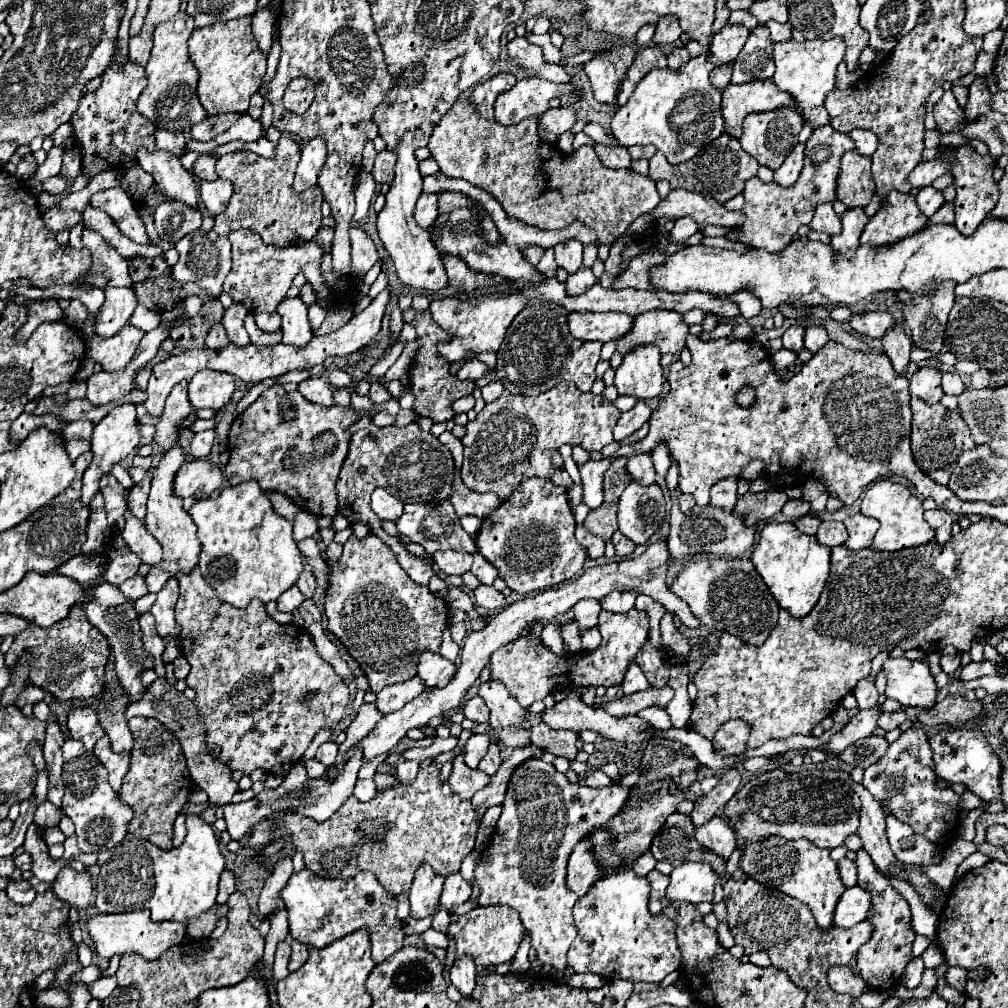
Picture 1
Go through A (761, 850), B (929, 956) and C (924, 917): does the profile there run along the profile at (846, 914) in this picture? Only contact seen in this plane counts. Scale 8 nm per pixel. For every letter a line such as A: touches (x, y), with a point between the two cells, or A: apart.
A: touches (835, 906)
B: apart
C: apart

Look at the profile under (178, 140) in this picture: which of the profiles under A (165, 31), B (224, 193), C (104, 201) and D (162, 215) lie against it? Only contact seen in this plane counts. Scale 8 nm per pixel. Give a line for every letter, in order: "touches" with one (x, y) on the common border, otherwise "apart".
A: touches (169, 129)
B: apart
C: apart
D: apart

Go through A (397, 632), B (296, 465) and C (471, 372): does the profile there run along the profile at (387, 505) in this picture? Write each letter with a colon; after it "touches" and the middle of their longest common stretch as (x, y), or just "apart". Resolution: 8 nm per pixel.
A: apart
B: apart
C: apart

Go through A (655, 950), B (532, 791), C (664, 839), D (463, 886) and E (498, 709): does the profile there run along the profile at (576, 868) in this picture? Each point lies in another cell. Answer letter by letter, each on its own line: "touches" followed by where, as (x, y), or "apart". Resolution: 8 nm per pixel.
A: touches (590, 887)
B: touches (566, 869)
C: apart
D: apart
E: apart

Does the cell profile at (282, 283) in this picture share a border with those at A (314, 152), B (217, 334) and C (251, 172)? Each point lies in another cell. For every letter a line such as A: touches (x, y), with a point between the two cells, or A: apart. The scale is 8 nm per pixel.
A: apart
B: apart
C: touches (262, 239)

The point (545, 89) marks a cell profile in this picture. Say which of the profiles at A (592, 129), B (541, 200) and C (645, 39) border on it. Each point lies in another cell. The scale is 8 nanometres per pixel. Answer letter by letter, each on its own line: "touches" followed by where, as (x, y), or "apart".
A: apart
B: touches (517, 122)
C: apart

